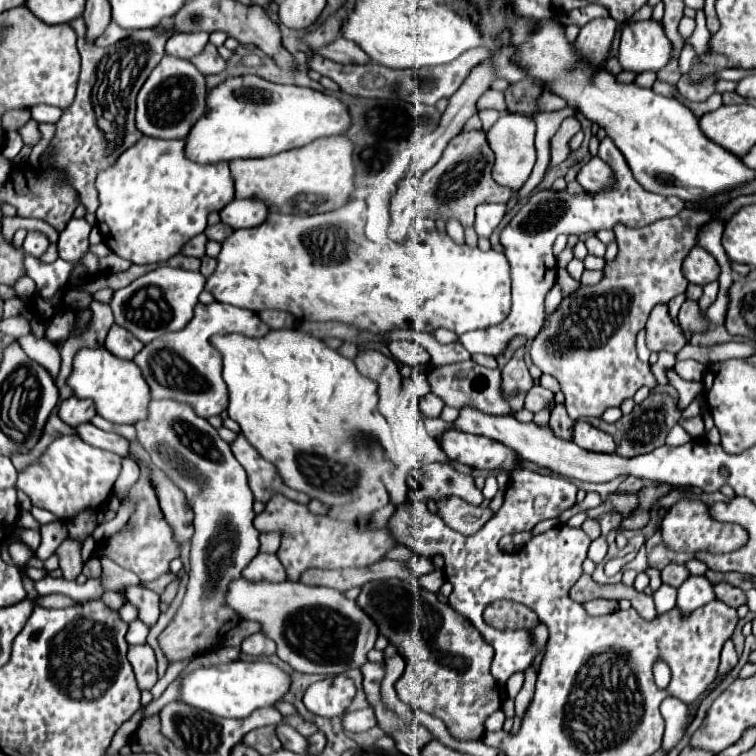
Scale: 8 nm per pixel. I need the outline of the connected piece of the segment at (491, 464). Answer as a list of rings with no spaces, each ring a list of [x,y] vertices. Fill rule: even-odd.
[[[446,430],[438,436],[442,450],[462,464],[468,464],[476,470],[506,470],[512,472],[520,468],[520,456],[514,456],[506,444],[498,444],[486,436],[464,434],[456,430]]]

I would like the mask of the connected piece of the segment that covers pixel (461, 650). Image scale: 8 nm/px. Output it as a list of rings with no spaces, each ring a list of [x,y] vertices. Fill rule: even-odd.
[[[398,578],[368,582],[362,586],[356,604],[378,624],[380,636],[388,638],[400,654],[406,652],[408,642],[416,642],[420,648],[414,656],[404,658],[406,672],[396,682],[400,700],[438,716],[456,740],[484,740],[484,722],[500,710],[502,697],[490,674],[494,650],[484,642],[480,632],[448,604],[440,602],[434,592],[424,590],[416,582]]]

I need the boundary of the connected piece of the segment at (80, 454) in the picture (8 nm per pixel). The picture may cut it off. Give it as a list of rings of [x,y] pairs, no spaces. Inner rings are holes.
[[[76,434],[60,436],[46,448],[36,464],[30,464],[18,474],[16,490],[24,492],[34,506],[50,510],[58,520],[68,522],[88,508],[100,510],[108,500],[118,474],[120,458],[116,454],[88,446]]]

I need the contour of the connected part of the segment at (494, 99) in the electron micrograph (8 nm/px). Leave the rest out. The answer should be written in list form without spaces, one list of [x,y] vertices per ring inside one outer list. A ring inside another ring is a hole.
[[[488,90],[480,96],[478,108],[494,108],[504,110],[504,92],[502,90]]]

